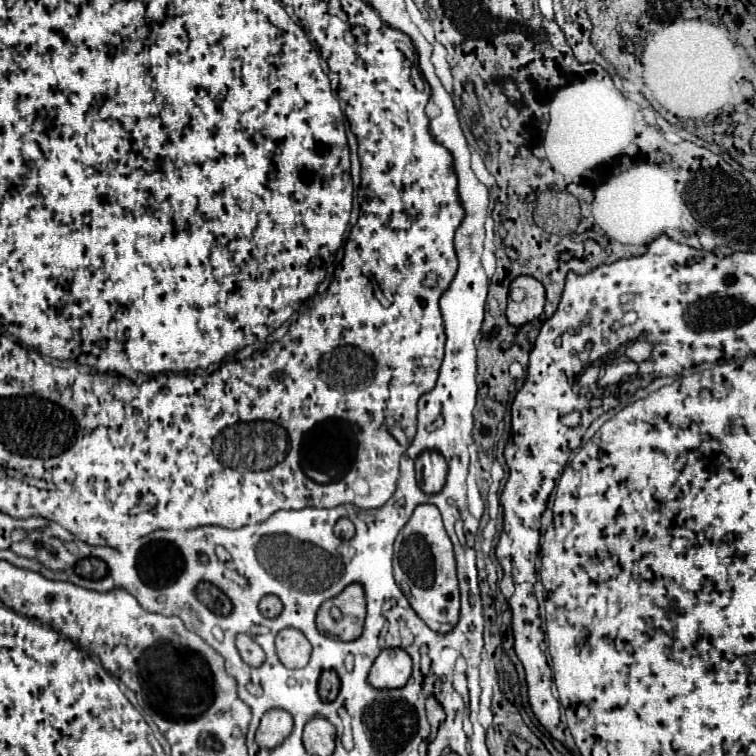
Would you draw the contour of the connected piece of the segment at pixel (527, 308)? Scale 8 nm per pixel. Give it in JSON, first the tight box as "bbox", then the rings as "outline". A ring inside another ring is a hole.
{"bbox":[507,276,545,328],"outline":[[[519,276],[519,278],[515,278],[513,286],[525,288],[525,292],[527,292],[527,298],[523,302],[509,300],[509,304],[507,304],[507,320],[511,326],[519,328],[519,326],[523,326],[523,324],[527,324],[543,314],[545,288],[533,276]]]}

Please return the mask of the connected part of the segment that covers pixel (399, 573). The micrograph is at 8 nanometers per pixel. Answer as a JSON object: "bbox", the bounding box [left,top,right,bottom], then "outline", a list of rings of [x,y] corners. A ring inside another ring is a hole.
{"bbox":[393,504,459,632],"outline":[[[431,504],[417,506],[411,520],[399,532],[395,540],[393,572],[397,586],[407,596],[411,608],[433,632],[451,632],[451,628],[457,626],[459,586],[457,586],[453,544],[443,528],[441,514],[435,506]]]}

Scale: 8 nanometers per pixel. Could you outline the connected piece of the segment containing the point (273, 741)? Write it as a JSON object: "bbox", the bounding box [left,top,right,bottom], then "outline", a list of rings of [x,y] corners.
{"bbox":[255,708,293,750],"outline":[[[273,708],[273,710],[265,712],[265,716],[261,718],[261,724],[255,732],[255,742],[261,748],[271,750],[271,748],[279,746],[289,736],[291,730],[293,730],[291,714],[285,712],[285,710]]]}

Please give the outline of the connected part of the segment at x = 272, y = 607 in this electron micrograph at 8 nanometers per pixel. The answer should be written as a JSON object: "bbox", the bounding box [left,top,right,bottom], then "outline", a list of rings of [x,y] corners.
{"bbox":[259,596,283,618],"outline":[[[265,596],[265,598],[259,602],[259,610],[261,610],[263,616],[275,618],[275,616],[279,616],[279,612],[283,610],[283,604],[281,604],[281,600],[279,600],[277,596]]]}

